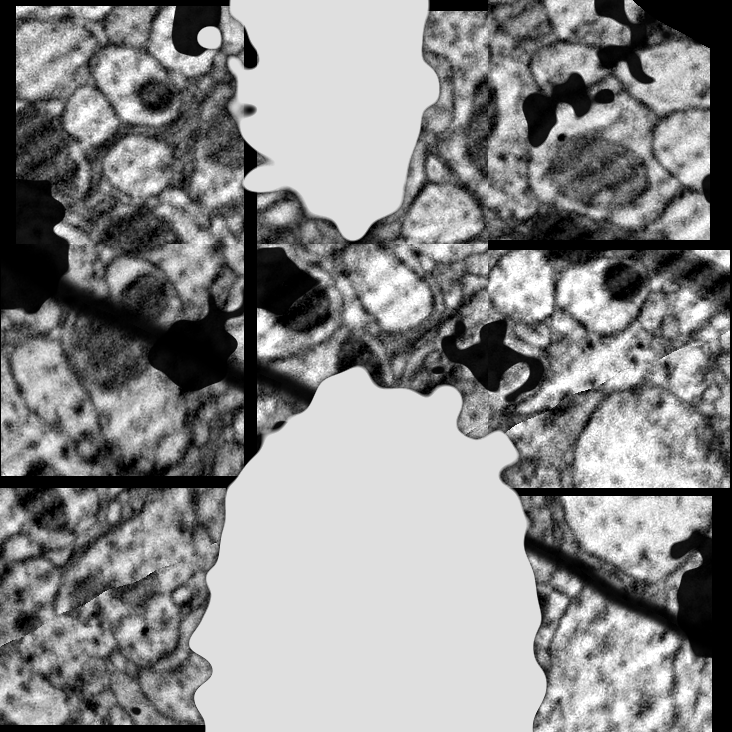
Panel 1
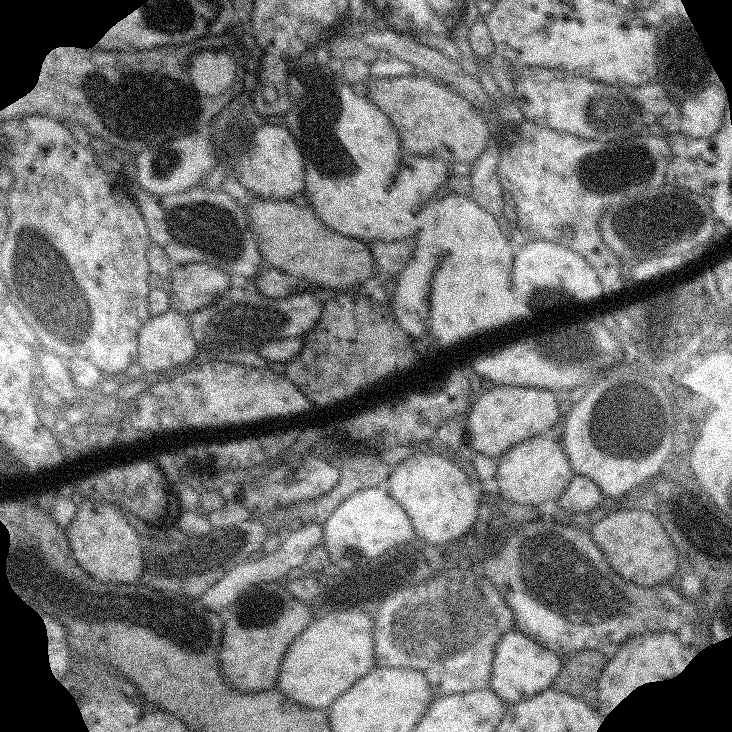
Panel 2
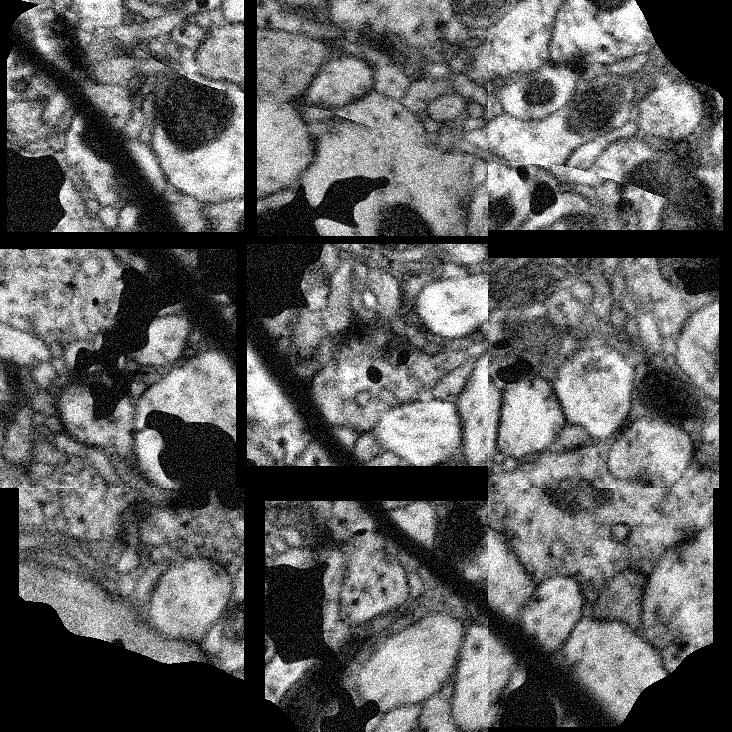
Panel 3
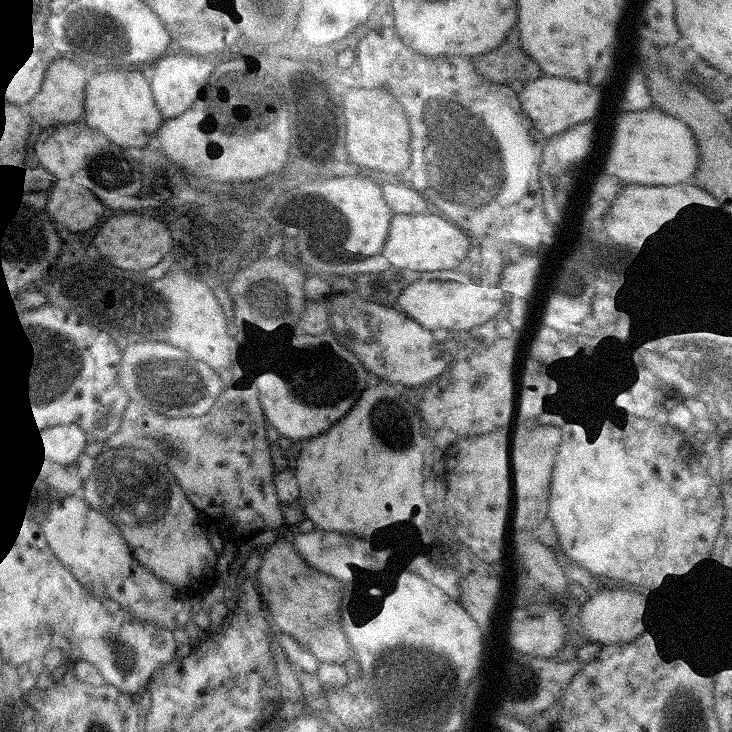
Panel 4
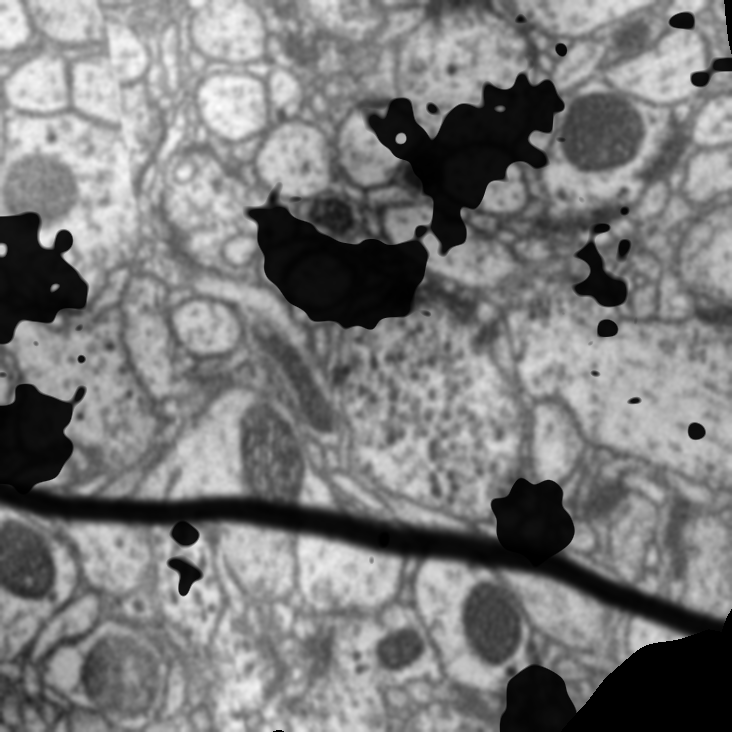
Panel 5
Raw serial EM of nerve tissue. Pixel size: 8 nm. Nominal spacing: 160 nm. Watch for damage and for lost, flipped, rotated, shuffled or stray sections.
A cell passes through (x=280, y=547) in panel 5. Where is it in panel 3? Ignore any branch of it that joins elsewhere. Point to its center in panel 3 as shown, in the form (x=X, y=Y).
(x=274, y=68)

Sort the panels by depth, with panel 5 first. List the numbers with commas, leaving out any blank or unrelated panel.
5, 3, 1, 4, 2

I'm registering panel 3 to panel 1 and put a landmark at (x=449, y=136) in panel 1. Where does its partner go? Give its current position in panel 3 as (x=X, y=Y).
(x=602, y=451)

